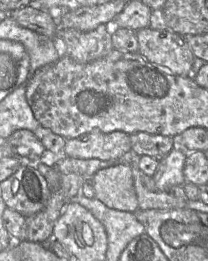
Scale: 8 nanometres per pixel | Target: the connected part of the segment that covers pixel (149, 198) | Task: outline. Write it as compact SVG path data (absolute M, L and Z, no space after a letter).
M132 164L131 166L138 209L172 210L187 208L184 201L178 200L166 191L159 190L153 177L143 173L137 165Z

